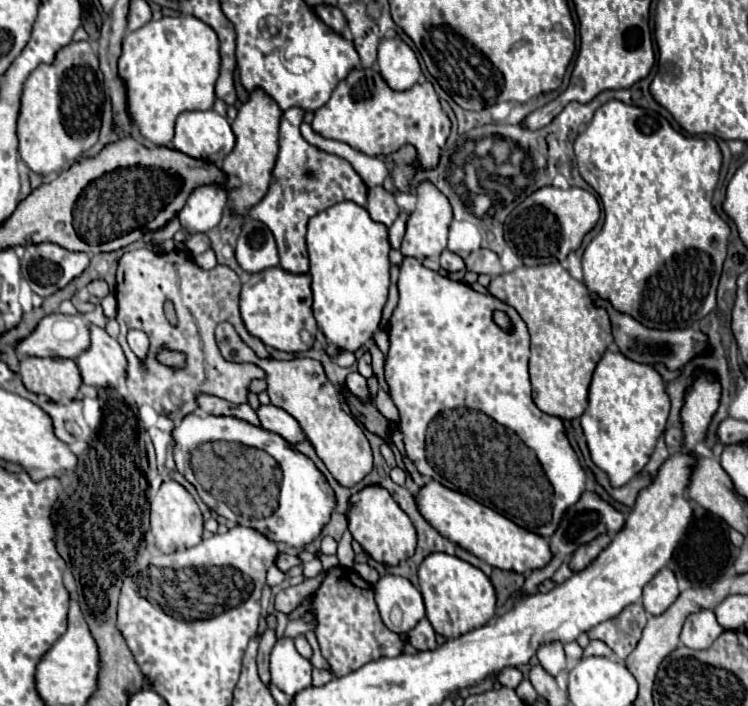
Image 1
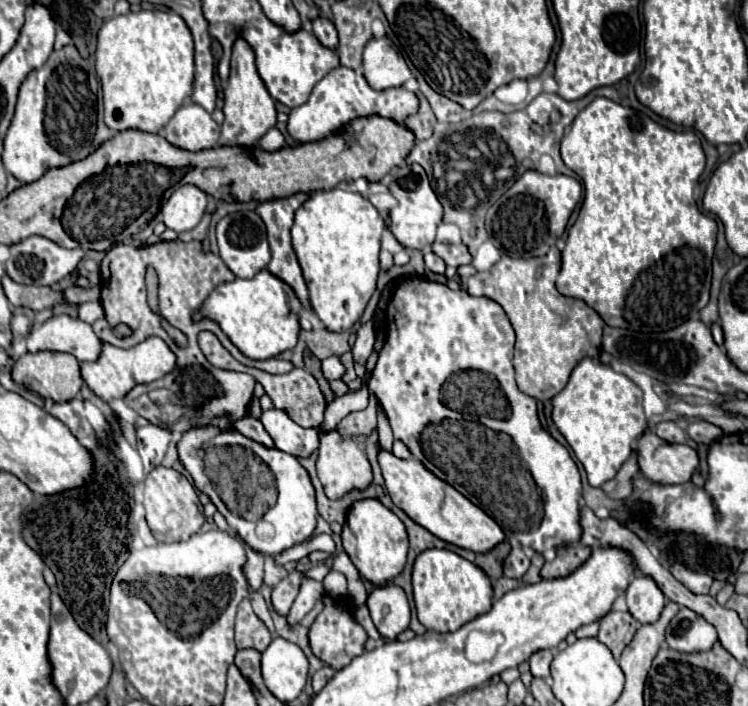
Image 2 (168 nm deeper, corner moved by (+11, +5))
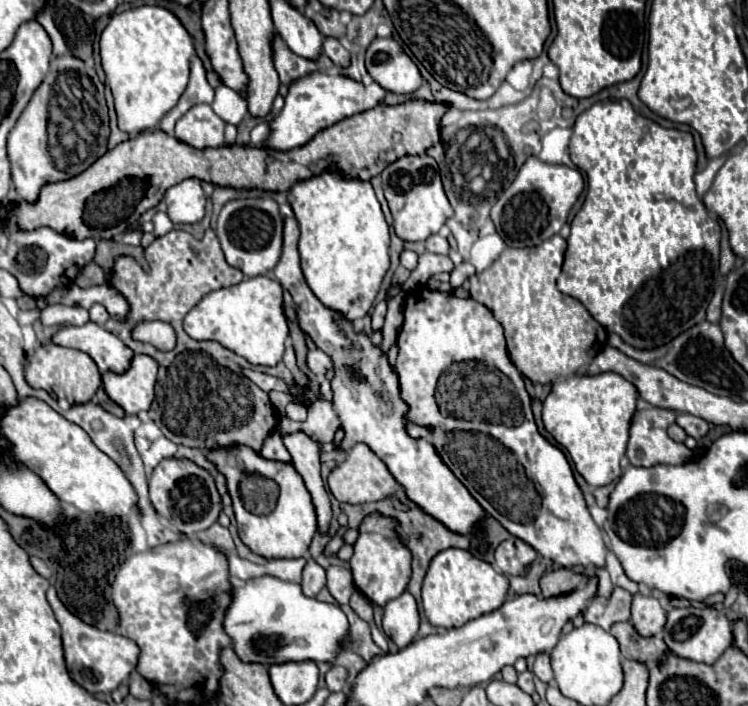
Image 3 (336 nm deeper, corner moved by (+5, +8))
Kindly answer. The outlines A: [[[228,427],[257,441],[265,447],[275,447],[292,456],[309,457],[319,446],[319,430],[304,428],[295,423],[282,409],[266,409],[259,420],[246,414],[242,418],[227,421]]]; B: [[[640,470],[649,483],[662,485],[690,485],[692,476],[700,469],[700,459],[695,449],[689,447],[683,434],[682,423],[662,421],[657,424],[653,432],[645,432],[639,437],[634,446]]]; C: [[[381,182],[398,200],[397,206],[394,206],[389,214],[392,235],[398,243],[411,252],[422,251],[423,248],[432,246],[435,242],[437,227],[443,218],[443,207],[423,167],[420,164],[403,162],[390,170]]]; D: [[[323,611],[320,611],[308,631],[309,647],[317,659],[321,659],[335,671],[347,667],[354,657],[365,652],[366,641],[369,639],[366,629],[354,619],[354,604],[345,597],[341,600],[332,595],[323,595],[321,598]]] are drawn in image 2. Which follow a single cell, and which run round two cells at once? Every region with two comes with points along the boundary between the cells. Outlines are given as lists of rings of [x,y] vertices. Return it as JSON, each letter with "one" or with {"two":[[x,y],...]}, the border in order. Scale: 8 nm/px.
{"A":{"two":[[259,419],[267,432],[275,445]]},"B":{"two":[[654,431],[658,436],[669,442],[685,443]]},"C":"one","D":"one"}

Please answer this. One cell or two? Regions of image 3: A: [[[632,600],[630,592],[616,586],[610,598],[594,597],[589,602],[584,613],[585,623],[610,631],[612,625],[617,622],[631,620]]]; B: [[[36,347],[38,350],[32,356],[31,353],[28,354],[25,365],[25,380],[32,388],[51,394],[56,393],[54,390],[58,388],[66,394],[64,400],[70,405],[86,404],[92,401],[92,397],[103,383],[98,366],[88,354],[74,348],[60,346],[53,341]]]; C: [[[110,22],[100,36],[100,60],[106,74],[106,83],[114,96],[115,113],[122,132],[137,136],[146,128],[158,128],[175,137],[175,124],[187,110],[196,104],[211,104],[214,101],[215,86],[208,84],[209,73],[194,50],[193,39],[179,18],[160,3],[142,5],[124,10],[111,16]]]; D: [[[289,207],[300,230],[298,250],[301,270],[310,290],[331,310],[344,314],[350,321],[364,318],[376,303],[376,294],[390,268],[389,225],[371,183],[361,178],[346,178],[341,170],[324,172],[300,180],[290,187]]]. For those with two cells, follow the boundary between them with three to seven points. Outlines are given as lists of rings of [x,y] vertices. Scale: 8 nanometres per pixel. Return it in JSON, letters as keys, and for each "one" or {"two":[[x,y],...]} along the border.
{"A":"one","B":"one","C":{"two":[[194,52],[189,60],[187,84],[173,107],[160,119],[158,127]]},"D":"one"}

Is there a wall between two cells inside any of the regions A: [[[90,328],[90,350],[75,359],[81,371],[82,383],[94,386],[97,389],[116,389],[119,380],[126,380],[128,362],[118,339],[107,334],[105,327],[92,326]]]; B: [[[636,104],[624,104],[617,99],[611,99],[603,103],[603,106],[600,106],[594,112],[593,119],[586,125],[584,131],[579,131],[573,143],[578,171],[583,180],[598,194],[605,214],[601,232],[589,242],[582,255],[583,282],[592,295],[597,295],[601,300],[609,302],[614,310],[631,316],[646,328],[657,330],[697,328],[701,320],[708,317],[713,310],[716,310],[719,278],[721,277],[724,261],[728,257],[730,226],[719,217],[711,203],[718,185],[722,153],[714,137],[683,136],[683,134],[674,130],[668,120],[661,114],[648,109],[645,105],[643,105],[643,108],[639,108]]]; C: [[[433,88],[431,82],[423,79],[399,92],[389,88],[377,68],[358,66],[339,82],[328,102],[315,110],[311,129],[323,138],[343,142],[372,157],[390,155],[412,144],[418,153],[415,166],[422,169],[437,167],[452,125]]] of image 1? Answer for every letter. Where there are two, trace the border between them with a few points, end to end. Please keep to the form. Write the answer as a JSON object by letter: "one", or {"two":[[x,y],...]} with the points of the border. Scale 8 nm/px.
{"A":"one","B":"one","C":"one"}

